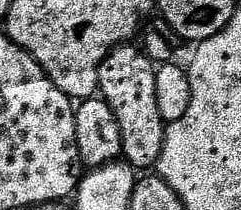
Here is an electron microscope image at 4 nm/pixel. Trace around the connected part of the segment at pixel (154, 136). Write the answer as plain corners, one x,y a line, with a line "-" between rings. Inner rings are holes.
116,51
99,65
99,87
98,92
101,94
101,100
109,107
109,111
113,111
113,115
117,115
117,127
121,127
121,143
123,144
122,160
128,161
135,169
147,169
143,171
151,171
158,166
161,159
161,151
163,150
163,144
165,143
165,135
167,134
168,122
161,119
161,110
157,107
157,81
155,79
156,66
147,58
147,54
142,51
136,51
136,53
123,53
127,51

